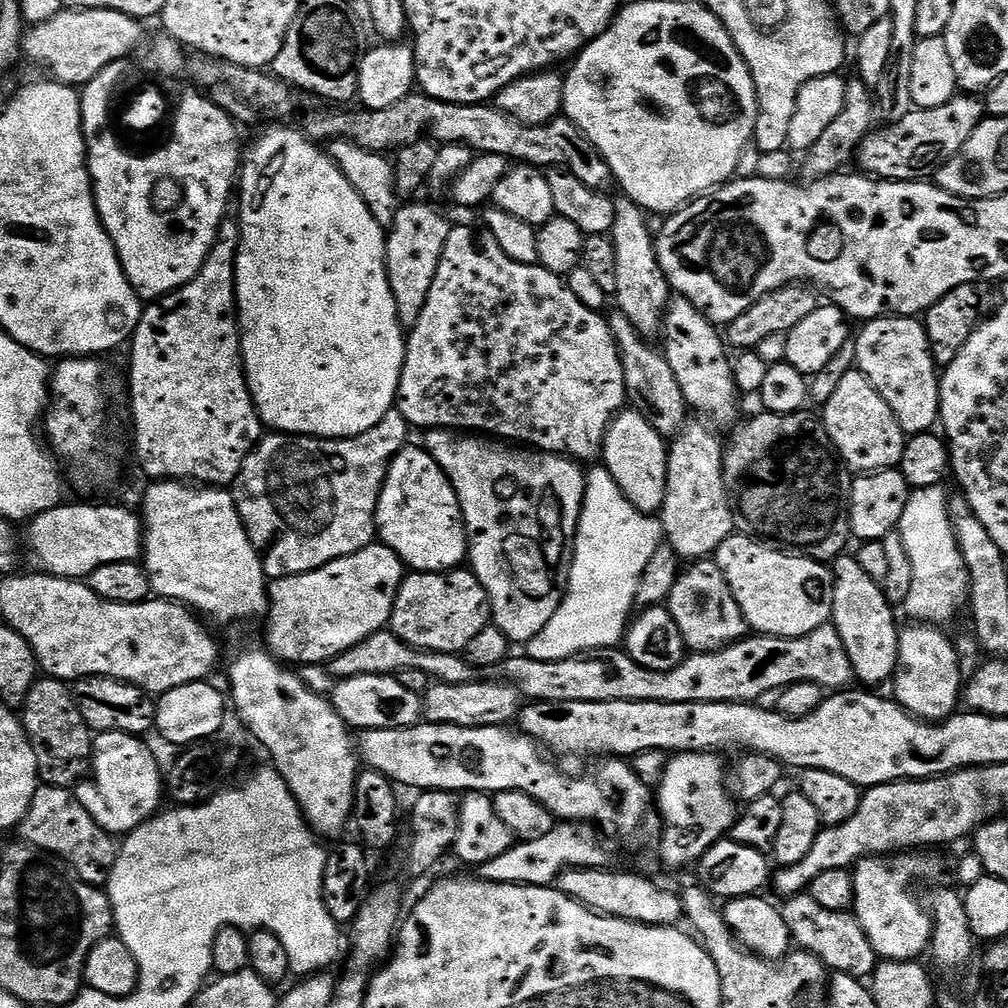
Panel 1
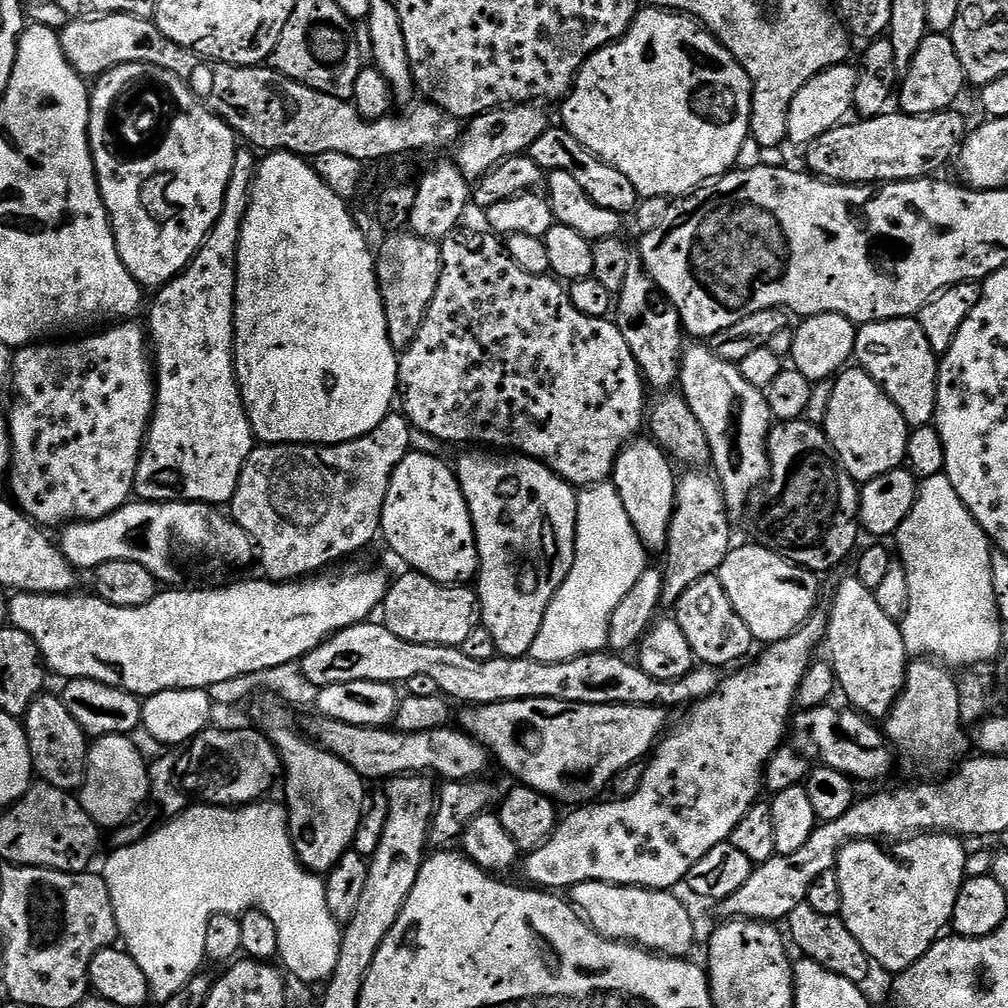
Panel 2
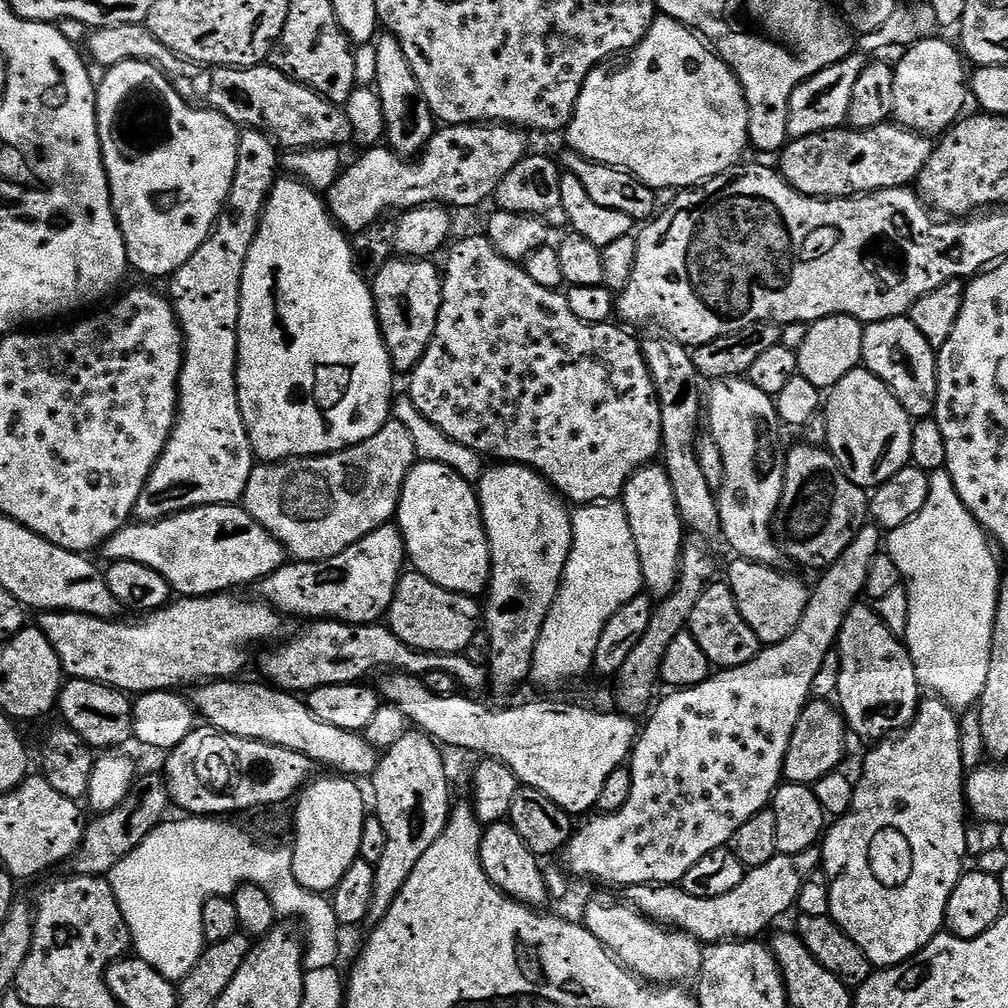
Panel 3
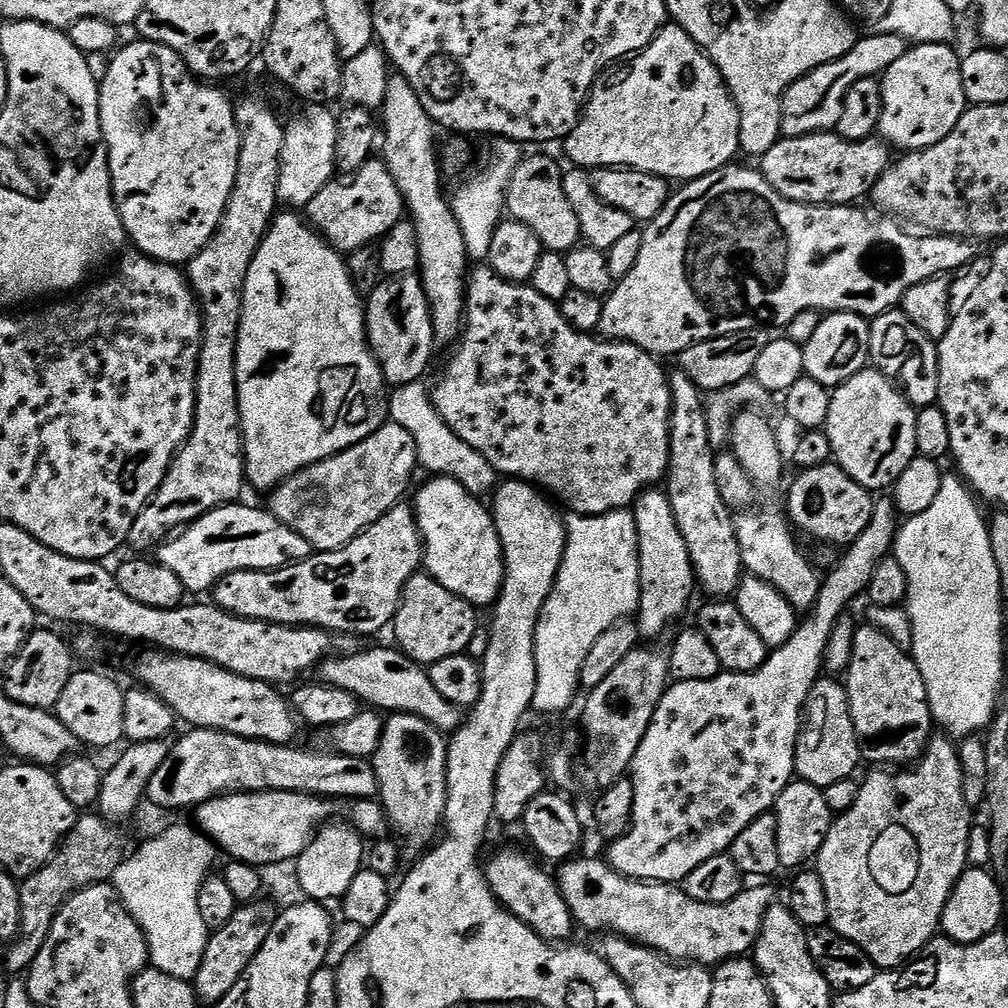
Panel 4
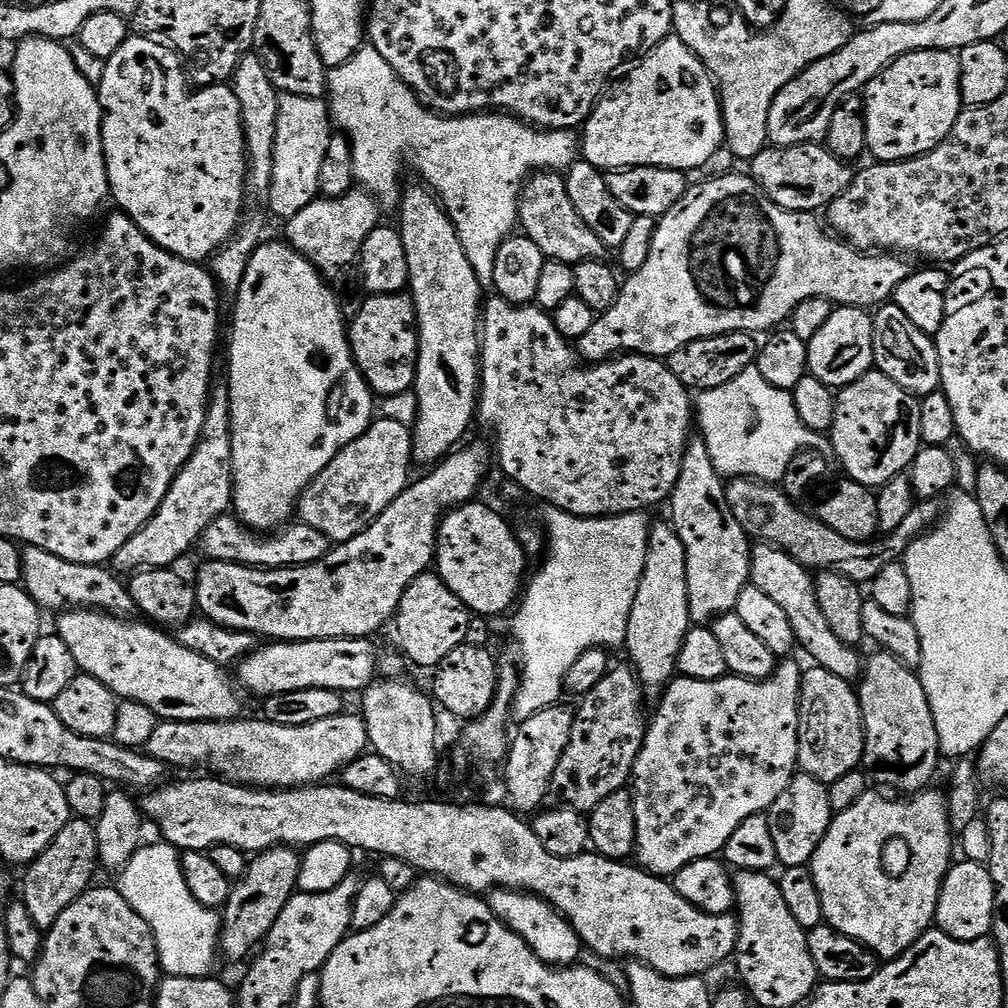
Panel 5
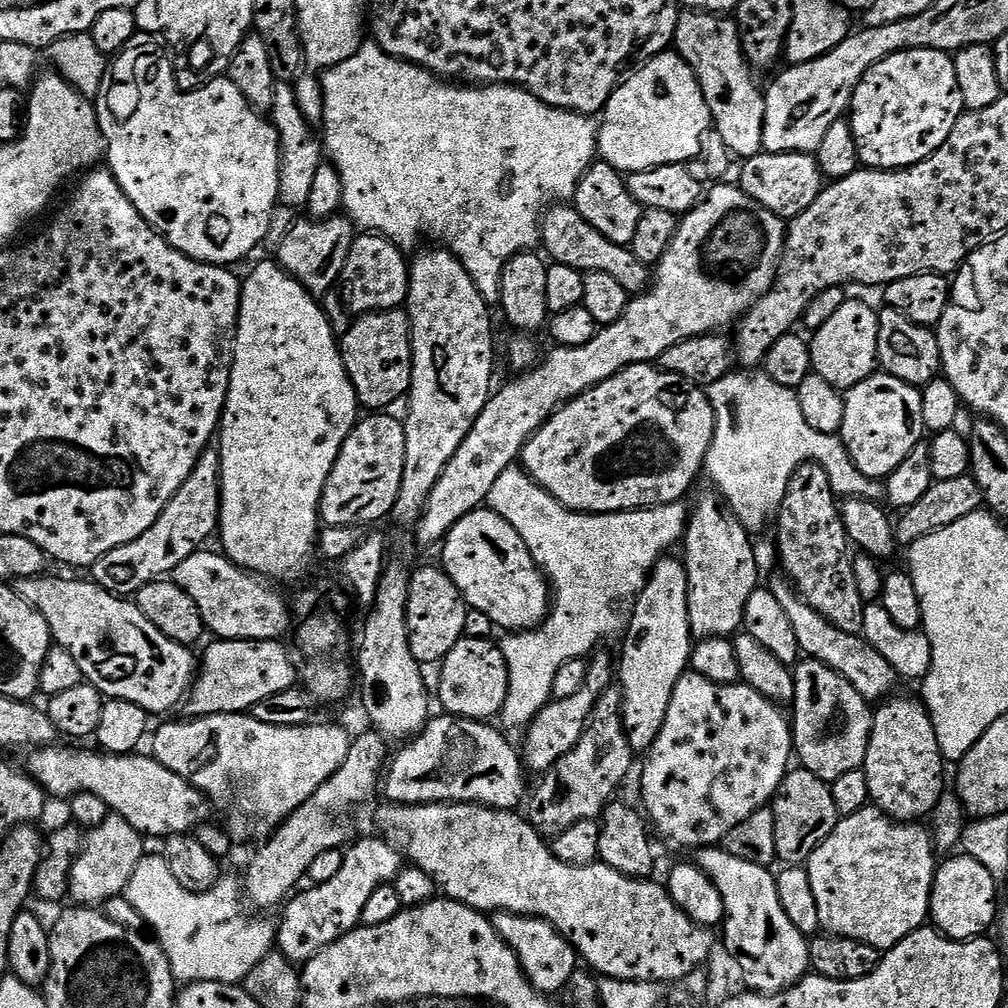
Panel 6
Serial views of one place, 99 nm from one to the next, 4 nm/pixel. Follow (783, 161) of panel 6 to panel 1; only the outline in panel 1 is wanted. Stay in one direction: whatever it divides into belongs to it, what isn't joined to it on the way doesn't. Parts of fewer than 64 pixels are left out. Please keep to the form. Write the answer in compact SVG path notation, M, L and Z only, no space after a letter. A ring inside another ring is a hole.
M958 94L946 106L916 108L897 124L868 133L858 149L858 161L869 177L880 180L924 180L966 146L966 138L986 119L983 103L975 95Z

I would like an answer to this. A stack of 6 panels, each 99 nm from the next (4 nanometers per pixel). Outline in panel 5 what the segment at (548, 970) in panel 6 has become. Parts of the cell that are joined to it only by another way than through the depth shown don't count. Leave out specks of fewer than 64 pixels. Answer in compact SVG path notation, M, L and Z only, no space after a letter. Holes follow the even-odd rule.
M493 888L486 896L490 910L505 924L544 964L550 964L553 968L567 968L575 965L582 953L582 945L574 926L557 908L550 902L546 902L540 896L519 888Z

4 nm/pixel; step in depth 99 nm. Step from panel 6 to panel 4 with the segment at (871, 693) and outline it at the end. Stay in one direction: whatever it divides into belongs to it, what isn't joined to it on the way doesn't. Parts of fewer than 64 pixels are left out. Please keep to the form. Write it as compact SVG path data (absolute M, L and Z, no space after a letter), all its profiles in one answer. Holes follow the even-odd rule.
M772 504L756 507L749 507L735 517L744 572L770 582L770 586L774 586L774 590L778 590L778 594L782 594L782 598L786 598L786 602L790 602L790 606L795 608L797 613L807 613L814 606L820 593L821 573L809 557L808 561L800 553L800 548L796 545L797 537L785 513L781 509L779 512Z

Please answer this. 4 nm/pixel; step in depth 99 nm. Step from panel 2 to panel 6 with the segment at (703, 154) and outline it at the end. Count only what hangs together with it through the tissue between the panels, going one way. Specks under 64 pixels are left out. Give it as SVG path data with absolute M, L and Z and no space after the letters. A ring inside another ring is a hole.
M660 52L653 60L641 64L614 90L598 120L598 156L603 163L614 166L621 174L645 172L667 164L688 164L699 154L704 144L704 135L711 128L712 115L694 70L690 70L679 52Z

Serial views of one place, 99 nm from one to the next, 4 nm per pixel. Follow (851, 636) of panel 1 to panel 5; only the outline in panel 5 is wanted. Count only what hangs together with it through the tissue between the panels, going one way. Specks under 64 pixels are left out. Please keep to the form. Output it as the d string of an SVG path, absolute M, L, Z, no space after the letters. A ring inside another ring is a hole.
M883 650L873 651L873 656L863 661L862 675L858 681L860 709L864 719L864 759L862 768L873 781L876 780L885 789L897 788L900 794L923 792L936 776L936 767L942 761L938 730L934 726L934 714L926 698L919 675L907 668L894 654Z

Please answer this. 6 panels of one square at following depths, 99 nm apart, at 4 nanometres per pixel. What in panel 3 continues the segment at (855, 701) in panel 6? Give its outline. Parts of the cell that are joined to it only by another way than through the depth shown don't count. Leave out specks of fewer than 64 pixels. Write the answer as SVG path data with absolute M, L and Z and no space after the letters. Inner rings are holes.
M824 698L809 699L798 718L798 726L794 726L794 734L790 738L790 746L784 759L783 779L789 784L818 783L826 774L837 771L844 760L844 751L848 748L850 733L845 725L840 709L835 703Z

